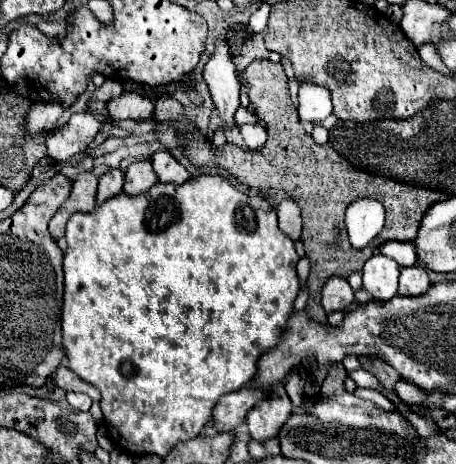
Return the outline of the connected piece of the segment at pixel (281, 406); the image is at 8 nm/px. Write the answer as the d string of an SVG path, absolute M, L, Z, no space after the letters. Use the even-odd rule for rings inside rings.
M277 385L269 401L255 405L255 409L247 413L249 435L255 441L267 441L271 437L277 437L287 417L291 417L291 411L293 411L291 399L287 397L283 385Z

